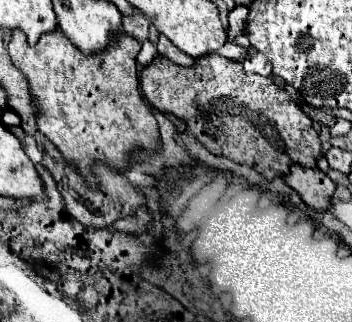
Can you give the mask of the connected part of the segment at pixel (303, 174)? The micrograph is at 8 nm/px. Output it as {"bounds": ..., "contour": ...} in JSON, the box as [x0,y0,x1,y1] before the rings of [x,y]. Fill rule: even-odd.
{"bounds":[283,164,335,210],"contour":[[[293,164],[283,180],[287,182],[287,186],[299,192],[307,206],[315,210],[325,210],[331,200],[329,194],[335,192],[335,182],[319,168],[303,168],[301,164]]]}

